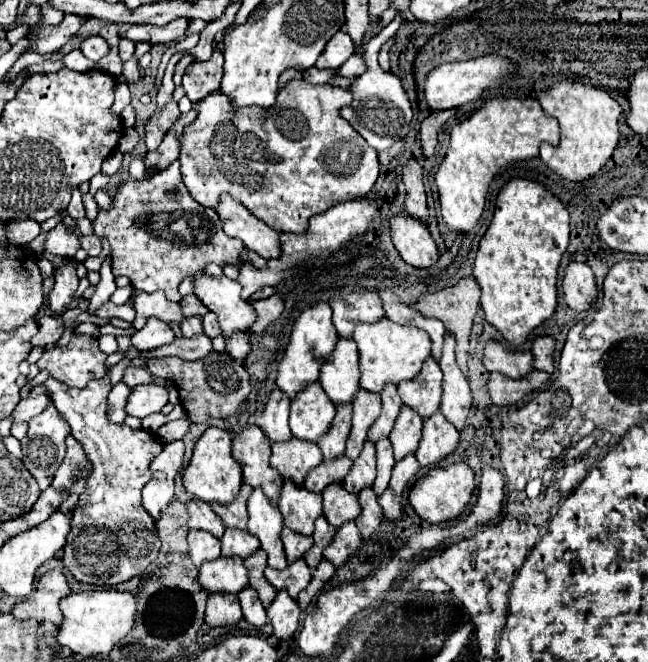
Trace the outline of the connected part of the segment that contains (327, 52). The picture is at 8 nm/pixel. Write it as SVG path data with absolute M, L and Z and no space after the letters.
M337 31L337 35L325 45L315 67L317 69L339 69L353 53L355 53L355 45L351 37L343 31Z

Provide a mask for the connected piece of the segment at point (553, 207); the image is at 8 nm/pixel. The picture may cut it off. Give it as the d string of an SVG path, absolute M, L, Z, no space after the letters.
M509 179L497 195L493 221L479 241L477 257L473 263L473 275L479 279L481 285L481 307L485 311L485 319L497 331L501 331L501 335L513 347L525 345L527 335L555 313L557 267L567 245L569 245L569 211L557 199L557 195L553 195L537 181Z

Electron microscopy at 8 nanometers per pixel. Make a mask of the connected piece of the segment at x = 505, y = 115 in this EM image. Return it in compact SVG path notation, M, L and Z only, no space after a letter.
M501 99L485 101L469 119L451 129L449 149L435 173L435 185L441 203L441 215L447 227L455 231L471 231L483 209L491 179L509 163L539 155L541 143L555 145L559 141L559 123L547 115L537 99Z

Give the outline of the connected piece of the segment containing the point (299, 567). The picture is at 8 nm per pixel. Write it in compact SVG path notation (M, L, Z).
M299 559L291 563L285 571L277 571L267 565L265 569L265 579L277 587L277 589L287 589L291 597L297 597L299 591L303 591L311 579L311 569L307 567L305 559Z

